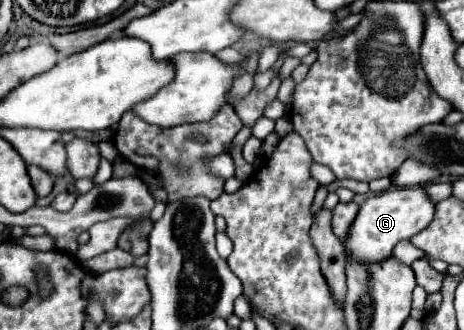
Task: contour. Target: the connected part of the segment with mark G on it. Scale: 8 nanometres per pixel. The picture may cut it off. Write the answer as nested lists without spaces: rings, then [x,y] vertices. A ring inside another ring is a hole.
[[[400,187],[400,189],[388,189],[376,195],[370,195],[362,205],[352,221],[346,239],[342,241],[346,255],[354,263],[380,263],[392,255],[392,249],[396,243],[410,239],[434,217],[434,203],[428,199],[426,191],[422,187]]]

